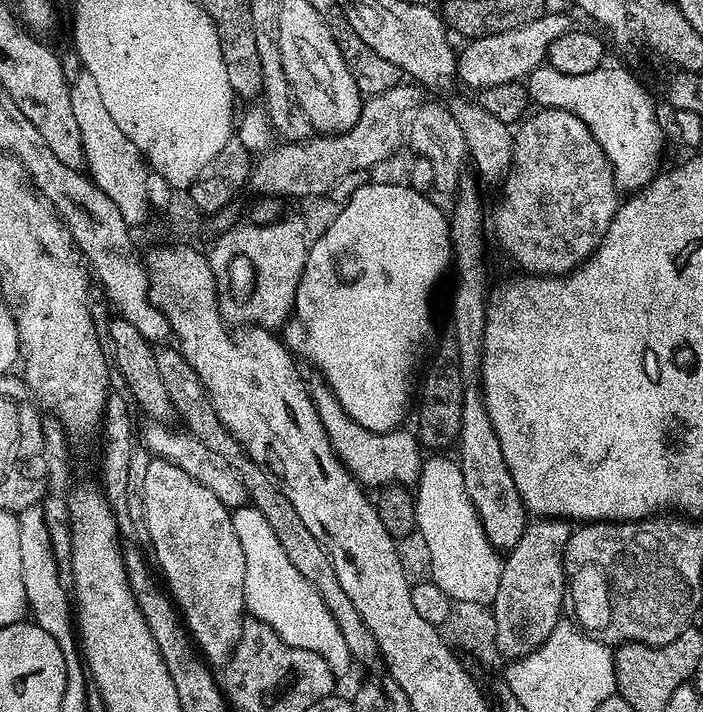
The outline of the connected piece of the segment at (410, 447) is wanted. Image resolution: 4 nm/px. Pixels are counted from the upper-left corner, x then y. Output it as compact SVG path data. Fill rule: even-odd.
M323 378L315 379L307 381L308 395L312 397L314 406L318 410L318 418L326 430L333 450L336 451L336 457L343 461L345 468L356 477L357 481L369 489L373 488L372 490L379 490L390 484L415 485L420 479L422 463L421 445L417 437L415 435L412 437L410 433L404 432L405 430L390 432L366 430L366 426L354 422L354 418L350 418L350 414L342 410L338 398L328 389L328 383Z

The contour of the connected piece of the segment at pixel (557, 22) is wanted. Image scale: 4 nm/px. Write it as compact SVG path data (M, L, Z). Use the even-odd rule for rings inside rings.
M545 12L534 22L527 23L526 26L467 41L464 50L462 48L458 54L459 80L476 88L475 90L483 90L494 85L517 83L530 76L534 69L545 63L551 42L571 31L572 28L566 15L551 12Z

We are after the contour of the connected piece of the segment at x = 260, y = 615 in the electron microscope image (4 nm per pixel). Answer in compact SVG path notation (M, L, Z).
M243 506L232 512L232 525L245 559L245 609L290 646L319 654L333 673L341 674L353 667L354 661L346 646L346 638L342 638L342 630L338 630L338 622L334 622L330 610L326 610L326 602L322 602L314 586L310 586L310 582L298 574L290 558L286 558L286 550L278 546L270 522L262 518L257 508Z

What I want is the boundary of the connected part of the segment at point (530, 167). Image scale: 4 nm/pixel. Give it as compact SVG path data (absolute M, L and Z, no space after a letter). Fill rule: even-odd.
M557 108L534 112L514 132L512 165L502 181L504 201L496 208L496 236L501 246L520 260L521 269L541 276L567 276L602 242L618 207L618 189L602 146L582 118Z

